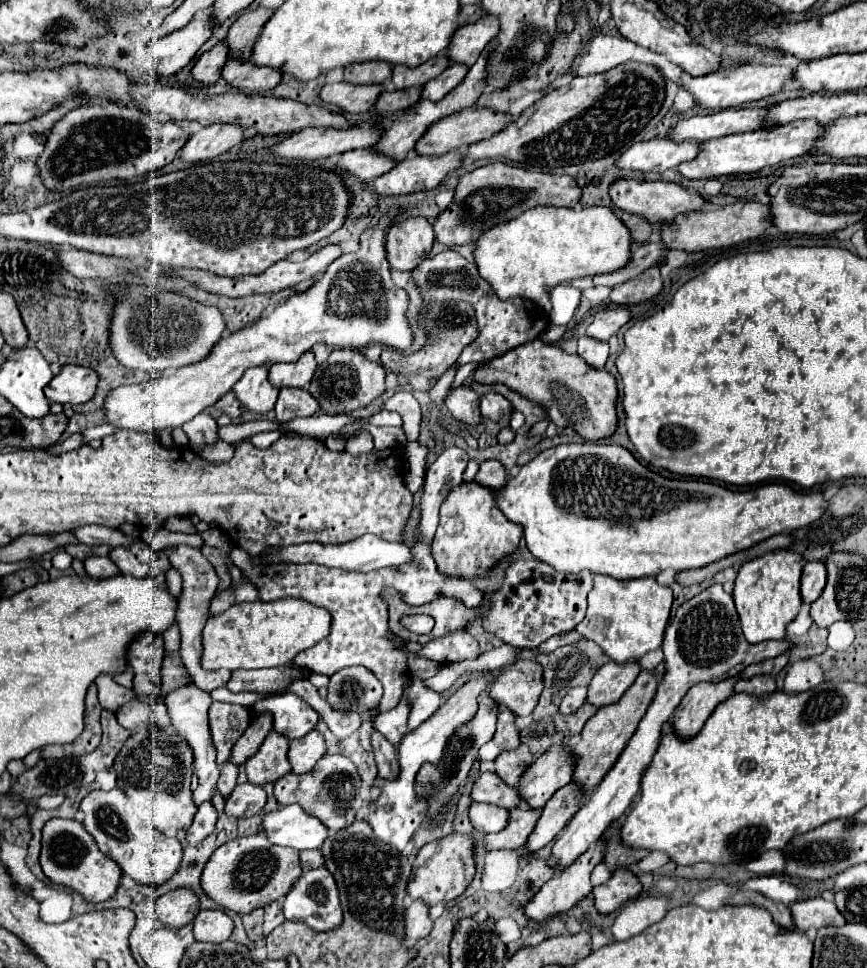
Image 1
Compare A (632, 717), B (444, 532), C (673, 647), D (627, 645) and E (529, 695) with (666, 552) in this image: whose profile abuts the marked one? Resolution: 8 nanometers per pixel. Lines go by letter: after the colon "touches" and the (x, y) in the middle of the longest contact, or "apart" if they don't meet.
A: apart
B: touches (505, 515)
C: apart
D: touches (625, 579)
E: apart

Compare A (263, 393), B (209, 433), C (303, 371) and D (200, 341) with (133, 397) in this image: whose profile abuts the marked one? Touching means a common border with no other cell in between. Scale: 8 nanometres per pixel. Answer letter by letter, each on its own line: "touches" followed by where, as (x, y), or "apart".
A: touches (246, 370)
B: touches (195, 417)
C: touches (290, 361)
D: touches (205, 357)

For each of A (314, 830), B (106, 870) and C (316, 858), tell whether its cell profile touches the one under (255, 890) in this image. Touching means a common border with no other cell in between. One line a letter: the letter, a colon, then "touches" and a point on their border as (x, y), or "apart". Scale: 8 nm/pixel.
A: touches (278, 844)
B: apart
C: touches (299, 861)

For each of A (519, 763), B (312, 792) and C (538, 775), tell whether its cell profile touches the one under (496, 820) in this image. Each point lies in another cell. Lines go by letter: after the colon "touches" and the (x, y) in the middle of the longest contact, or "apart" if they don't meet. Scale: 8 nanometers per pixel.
A: apart
B: apart
C: apart

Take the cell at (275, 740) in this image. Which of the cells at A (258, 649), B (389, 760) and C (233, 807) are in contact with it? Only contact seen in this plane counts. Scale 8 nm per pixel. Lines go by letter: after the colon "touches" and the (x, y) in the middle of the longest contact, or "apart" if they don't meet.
A: apart
B: apart
C: touches (254, 784)

